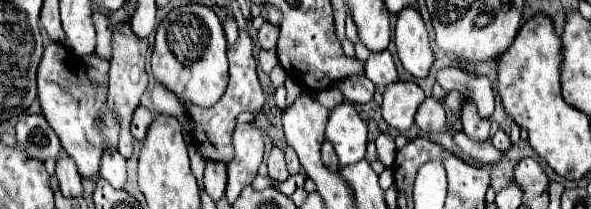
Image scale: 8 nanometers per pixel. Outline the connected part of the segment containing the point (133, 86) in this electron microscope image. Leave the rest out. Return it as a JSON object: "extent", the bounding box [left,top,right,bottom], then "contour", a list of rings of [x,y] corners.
{"extent":[110,24,150,158],"contour":[[[124,24],[124,26],[118,26],[116,32],[114,32],[114,58],[112,58],[112,68],[110,68],[110,106],[114,112],[118,112],[120,116],[120,124],[122,124],[122,130],[120,130],[120,144],[118,144],[118,152],[124,156],[124,158],[130,158],[132,156],[132,150],[134,150],[134,136],[130,134],[130,122],[132,122],[132,116],[136,112],[136,108],[140,106],[140,98],[148,86],[148,74],[146,74],[146,52],[150,50],[150,44],[146,40],[140,40],[132,34],[130,26]]]}

